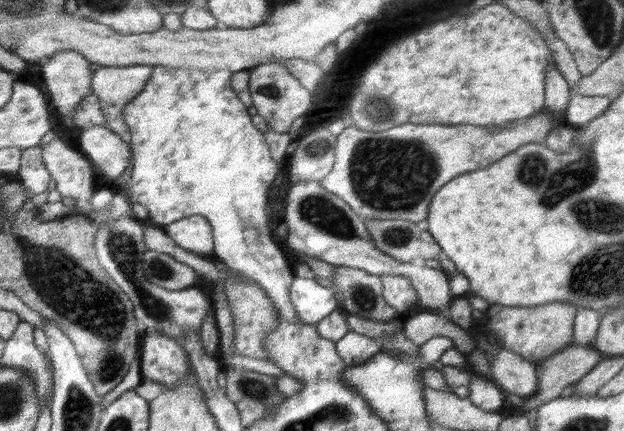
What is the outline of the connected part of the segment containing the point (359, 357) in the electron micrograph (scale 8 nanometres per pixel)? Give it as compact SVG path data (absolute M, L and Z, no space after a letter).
M349 331L336 341L336 352L350 367L363 365L382 349L380 341Z

